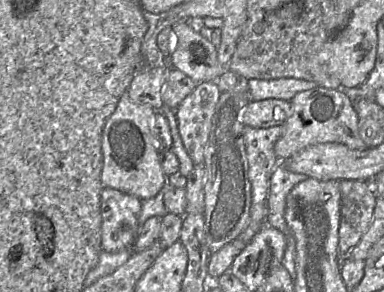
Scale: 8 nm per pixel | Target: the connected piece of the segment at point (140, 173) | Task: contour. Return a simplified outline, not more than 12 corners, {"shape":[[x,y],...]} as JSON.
{"shape":[[125,92],[102,134],[102,183],[146,200],[167,184],[156,110]]}

